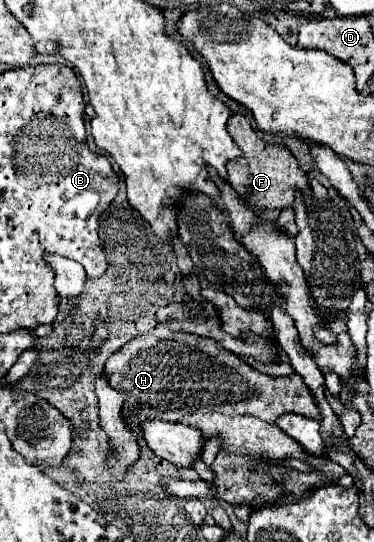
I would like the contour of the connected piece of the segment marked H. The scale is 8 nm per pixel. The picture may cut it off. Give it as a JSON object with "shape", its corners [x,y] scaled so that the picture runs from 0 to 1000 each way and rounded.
{"shape":[[[430,596],[307,648],[286,670],[297,710],[334,732],[329,769],[372,799],[372,773],[425,769],[473,777],[537,755],[586,755],[602,766],[676,766],[735,780],[757,762],[794,762],[858,777],[853,747],[805,692],[725,696],[666,677],[634,655],[586,640],[570,625],[457,611]]]}

